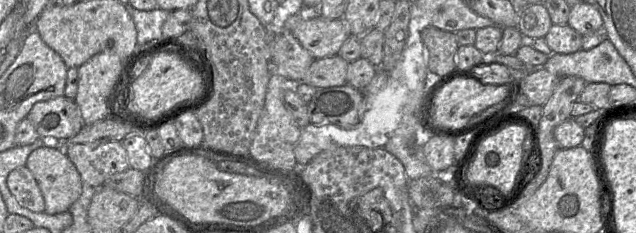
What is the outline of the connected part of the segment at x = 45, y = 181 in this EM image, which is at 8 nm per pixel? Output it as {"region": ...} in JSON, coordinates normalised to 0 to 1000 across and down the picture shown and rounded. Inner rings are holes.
{"region":[[[61,631],[47,657],[41,712],[66,824],[71,914],[85,923],[104,910],[124,850],[127,760],[99,635]]]}

